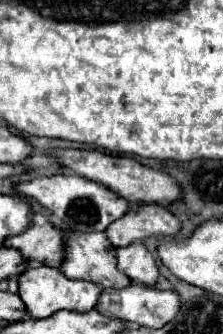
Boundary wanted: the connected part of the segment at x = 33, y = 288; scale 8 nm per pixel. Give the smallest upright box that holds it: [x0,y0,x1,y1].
[19,266,101,318]

